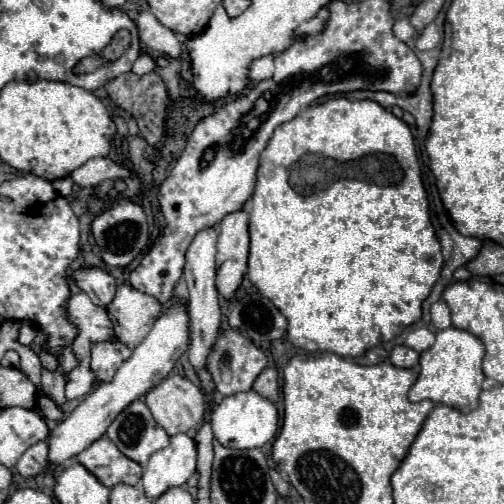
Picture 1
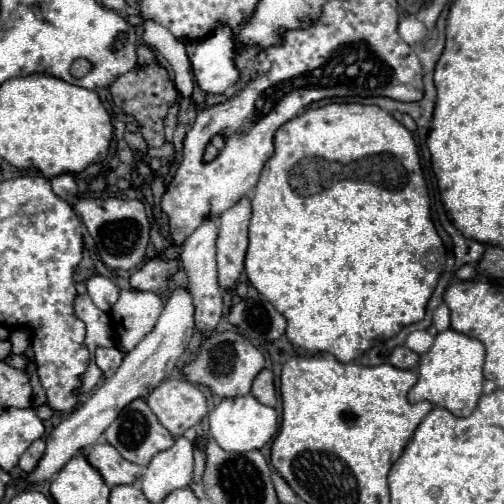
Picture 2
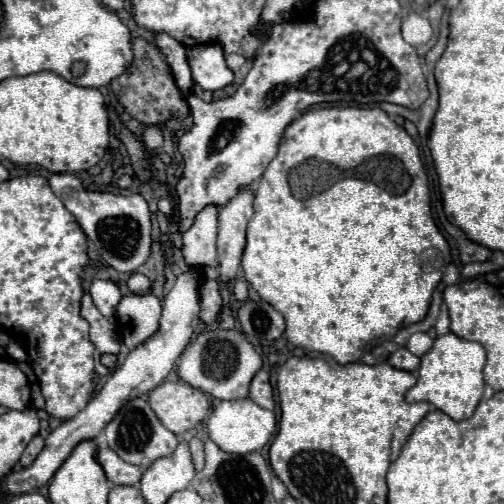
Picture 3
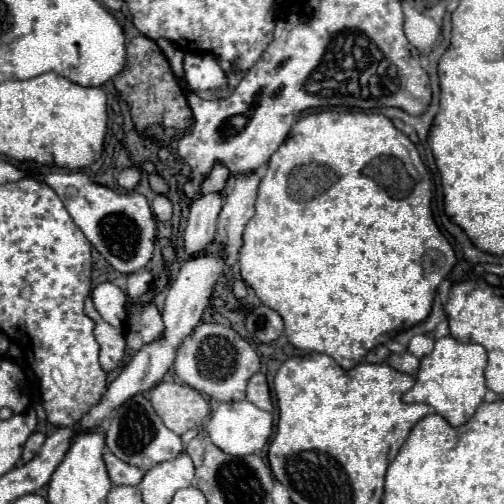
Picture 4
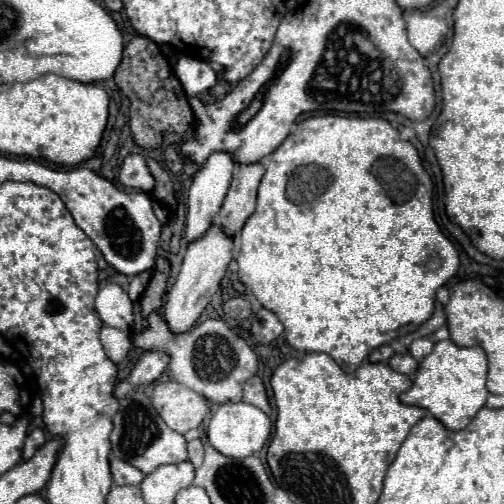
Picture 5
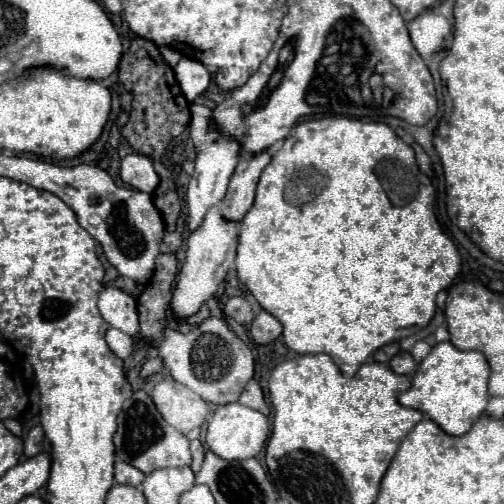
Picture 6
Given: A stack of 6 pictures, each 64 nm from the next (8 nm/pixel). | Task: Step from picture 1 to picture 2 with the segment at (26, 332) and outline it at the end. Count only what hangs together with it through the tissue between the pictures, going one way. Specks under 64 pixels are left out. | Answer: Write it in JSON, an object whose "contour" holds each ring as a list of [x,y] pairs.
{"contour":[[[14,330],[10,334],[10,344],[12,344],[12,354],[26,354],[30,346],[30,338],[24,330]]]}

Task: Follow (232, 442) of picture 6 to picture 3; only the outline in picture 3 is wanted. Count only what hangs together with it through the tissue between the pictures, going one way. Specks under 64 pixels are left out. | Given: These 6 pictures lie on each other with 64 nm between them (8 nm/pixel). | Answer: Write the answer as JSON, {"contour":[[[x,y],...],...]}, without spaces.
{"contour":[[[250,398],[244,400],[228,400],[228,402],[218,402],[208,418],[208,436],[224,450],[230,454],[248,454],[260,450],[264,444],[270,442],[274,430],[276,430],[276,416],[272,410],[260,408],[254,404]]]}

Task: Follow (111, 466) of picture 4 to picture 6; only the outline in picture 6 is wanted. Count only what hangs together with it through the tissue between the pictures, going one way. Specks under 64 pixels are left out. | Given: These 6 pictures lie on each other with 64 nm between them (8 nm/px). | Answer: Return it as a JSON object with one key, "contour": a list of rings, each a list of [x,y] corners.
{"contour":[[[118,460],[118,462],[116,462],[116,466],[114,466],[114,478],[116,478],[116,482],[118,482],[118,484],[140,486],[140,484],[142,484],[142,480],[144,480],[144,474],[142,474],[138,468],[134,468],[132,464]]]}

